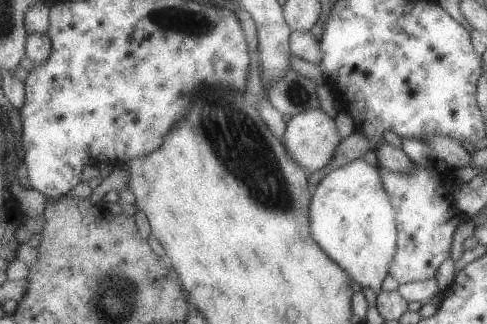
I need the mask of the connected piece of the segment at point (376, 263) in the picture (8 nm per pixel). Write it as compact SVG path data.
M357 159L327 173L311 195L309 218L312 237L326 255L344 269L352 280L362 287L371 287L379 294L398 245L395 211L384 189L378 167L370 165L364 159Z

